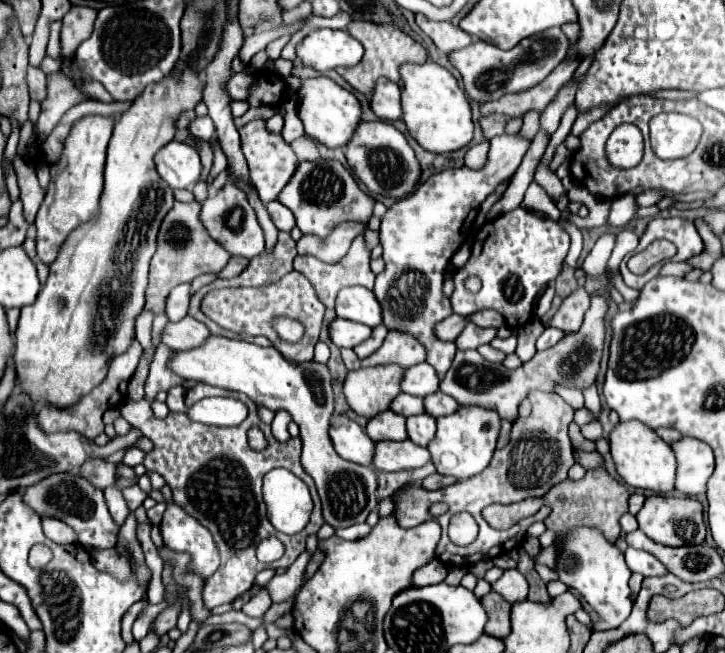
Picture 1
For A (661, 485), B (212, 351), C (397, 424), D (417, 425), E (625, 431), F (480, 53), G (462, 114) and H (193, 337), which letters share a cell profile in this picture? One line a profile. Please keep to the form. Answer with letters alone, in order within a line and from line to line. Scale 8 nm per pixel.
A E
B
C
D
F
G
H

